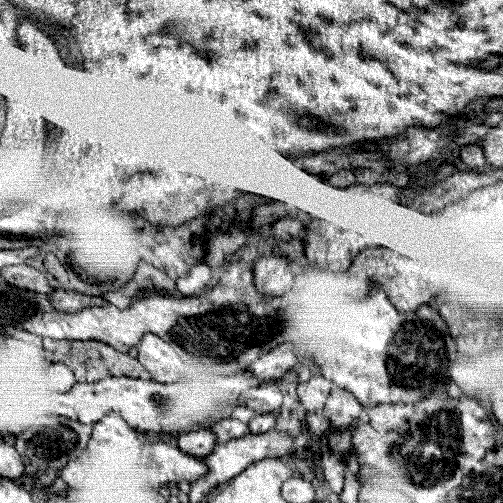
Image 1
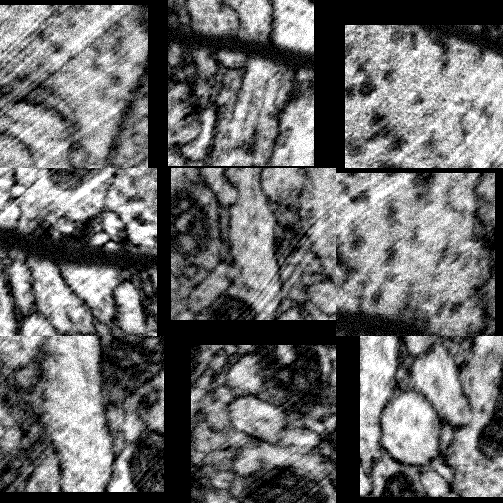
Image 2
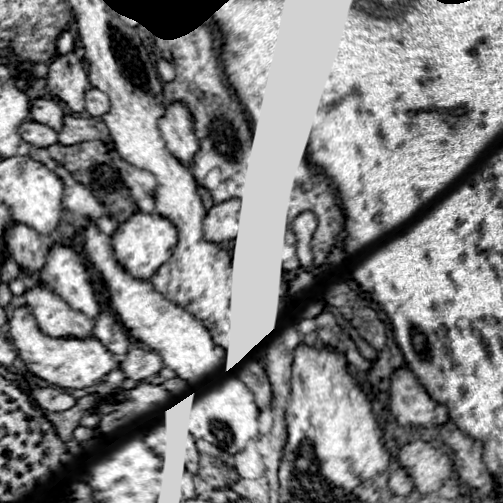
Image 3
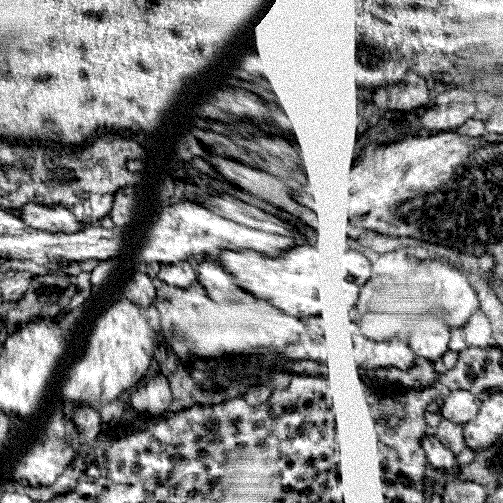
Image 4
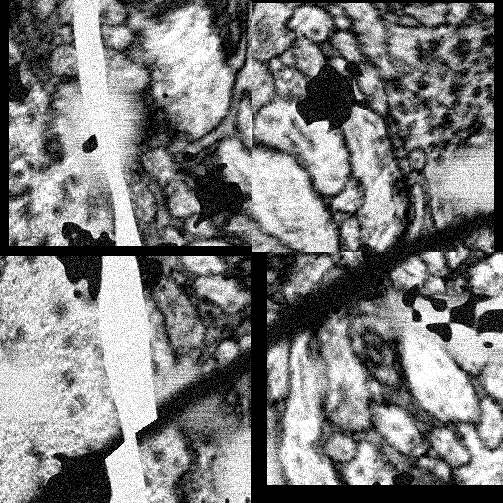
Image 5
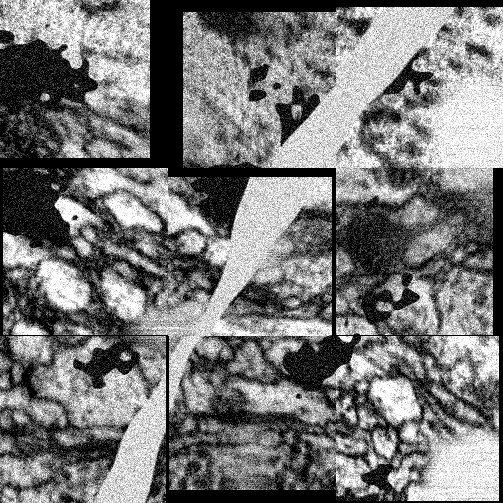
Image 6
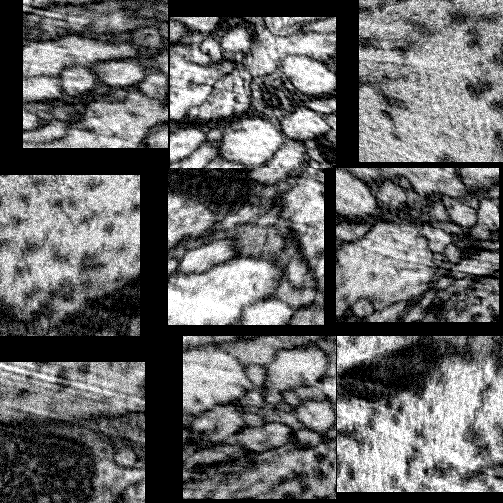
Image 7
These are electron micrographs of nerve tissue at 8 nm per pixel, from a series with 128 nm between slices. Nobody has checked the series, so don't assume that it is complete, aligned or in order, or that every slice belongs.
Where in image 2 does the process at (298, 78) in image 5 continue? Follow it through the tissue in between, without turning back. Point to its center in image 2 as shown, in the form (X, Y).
(217, 464)

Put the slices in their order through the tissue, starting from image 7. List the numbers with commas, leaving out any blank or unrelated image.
7, 6, 5, 4, 3, 2, 1

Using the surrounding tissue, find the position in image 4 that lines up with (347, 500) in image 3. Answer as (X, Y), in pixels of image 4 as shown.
(449, 170)

